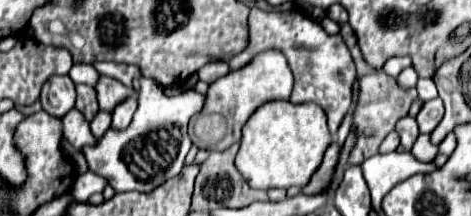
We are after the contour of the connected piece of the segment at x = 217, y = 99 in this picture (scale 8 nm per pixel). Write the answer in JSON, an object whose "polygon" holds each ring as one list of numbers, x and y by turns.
{"polygon":[[266,50,258,54,248,66,228,72,224,78,218,78,214,84,210,84,202,112,228,112,228,120,230,120,230,128,228,128,230,134,226,134,226,138,222,140,224,148,216,148,216,150,226,150,226,146,240,140,244,122,248,122,248,118,258,110,258,106,274,100,288,100,290,92,292,92,292,72,288,68,284,54,278,50]]}

